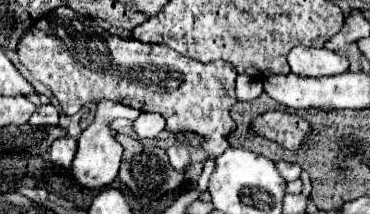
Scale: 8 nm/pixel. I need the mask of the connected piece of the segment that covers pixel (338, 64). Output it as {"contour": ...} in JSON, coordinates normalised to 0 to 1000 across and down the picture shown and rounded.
{"contour":[[[797,220],[776,257],[786,332],[814,360],[889,360],[943,332],[943,276],[878,220]]]}

